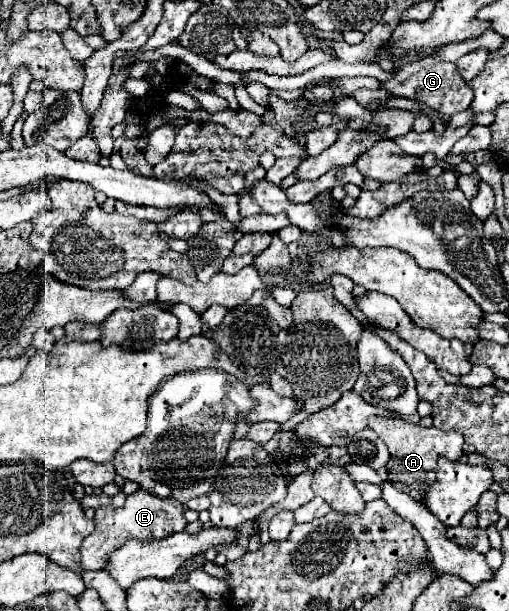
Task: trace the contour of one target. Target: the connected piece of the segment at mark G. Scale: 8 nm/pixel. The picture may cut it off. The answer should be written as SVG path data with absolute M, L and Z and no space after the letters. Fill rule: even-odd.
M426 58L426 60L418 60L418 62L410 62L402 68L396 70L396 74L380 84L382 90L386 90L392 96L402 96L402 98L412 98L412 100L420 100L424 102L428 108L440 112L440 114L456 114L456 112L464 112L472 98L474 92L468 86L468 82L460 76L456 64L446 62L446 60L438 60L438 58Z

